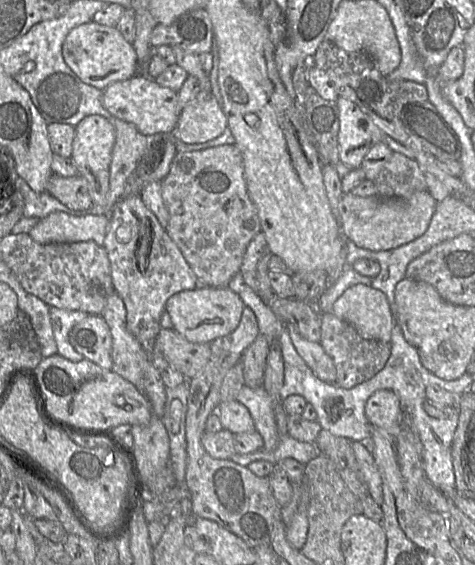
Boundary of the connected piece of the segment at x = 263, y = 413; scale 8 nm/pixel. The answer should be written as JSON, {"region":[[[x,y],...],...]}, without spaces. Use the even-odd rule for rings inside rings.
{"region":[[[244,385],[236,399],[249,410],[255,428],[263,438],[263,449],[274,450],[279,436],[274,419],[273,409],[276,403],[273,398],[262,386],[254,389]]]}

